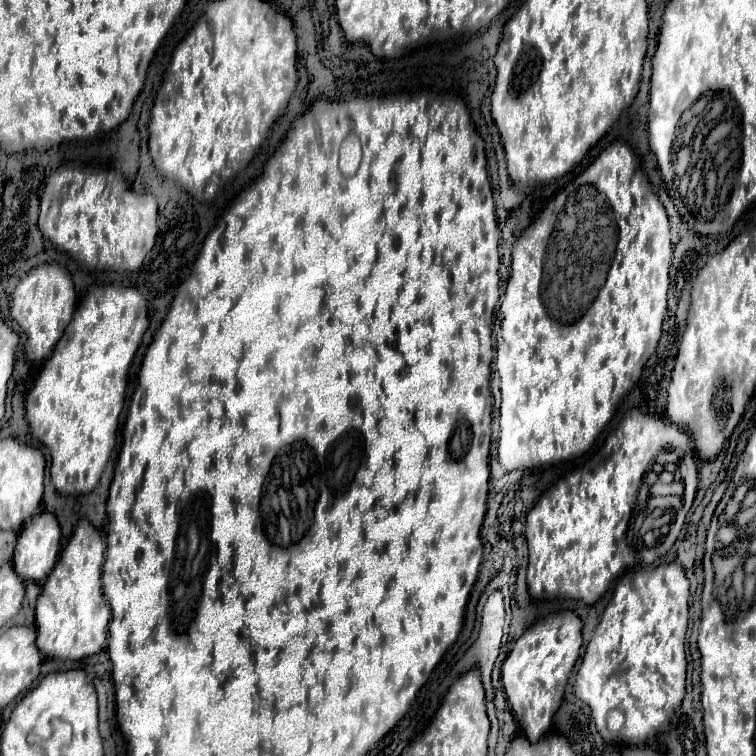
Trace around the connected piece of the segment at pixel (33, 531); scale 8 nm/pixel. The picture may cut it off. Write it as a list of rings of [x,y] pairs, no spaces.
[[[51,512],[29,520],[15,546],[13,568],[23,580],[45,582],[55,568],[61,550],[61,528]]]

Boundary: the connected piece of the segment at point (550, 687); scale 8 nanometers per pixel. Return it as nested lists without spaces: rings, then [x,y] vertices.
[[[571,610],[549,614],[547,618],[535,622],[525,634],[513,644],[507,660],[503,662],[501,680],[505,686],[507,702],[523,730],[523,734],[531,742],[539,742],[551,728],[553,716],[563,702],[565,684],[569,674],[577,662],[579,648],[583,644],[581,638],[581,620]]]

